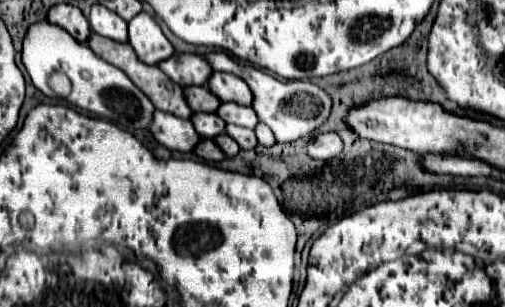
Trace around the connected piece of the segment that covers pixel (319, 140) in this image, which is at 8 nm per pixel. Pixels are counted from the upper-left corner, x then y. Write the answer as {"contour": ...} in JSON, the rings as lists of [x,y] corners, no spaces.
{"contour":[[[321,133],[315,137],[315,141],[309,143],[309,155],[313,159],[333,159],[343,151],[343,141],[337,133]]]}

